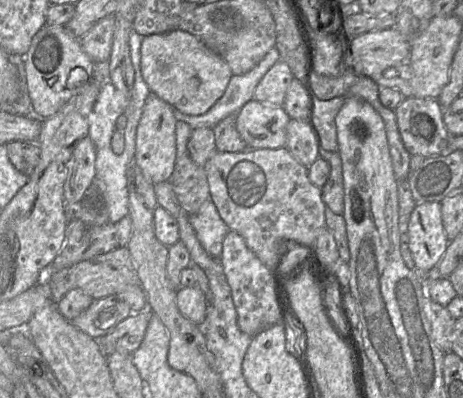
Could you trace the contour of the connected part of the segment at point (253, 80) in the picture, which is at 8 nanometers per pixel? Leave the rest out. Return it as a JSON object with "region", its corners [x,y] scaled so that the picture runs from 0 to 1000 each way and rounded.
{"region":[[[587,121],[538,181],[525,188],[501,188],[484,236],[445,284],[415,291],[376,274],[380,302],[404,309],[415,324],[430,319],[458,324],[484,296],[510,289],[525,264],[546,249],[553,216],[575,181],[603,151],[603,131]]]}

